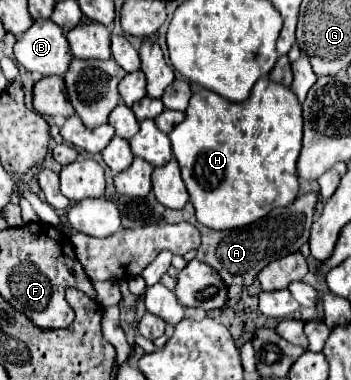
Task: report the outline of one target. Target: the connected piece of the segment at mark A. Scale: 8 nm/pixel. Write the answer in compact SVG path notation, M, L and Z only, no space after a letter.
M308 192L304 196L298 196L290 206L286 208L276 208L268 216L256 220L254 224L248 224L244 228L234 228L234 230L210 230L204 226L204 238L198 248L196 258L200 262L206 262L212 266L216 272L220 272L222 280L238 286L248 286L254 282L258 272L274 262L276 258L288 256L296 252L304 242L308 242L310 236L310 226L314 222L314 208L318 204L320 194Z

